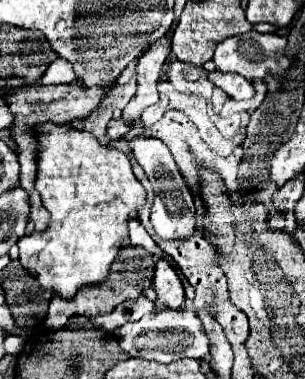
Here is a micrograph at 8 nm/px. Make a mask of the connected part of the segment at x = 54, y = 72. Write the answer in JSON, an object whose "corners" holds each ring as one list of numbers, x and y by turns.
{"corners":[[62,58,54,60,40,80,40,84,72,84,72,82,76,82,76,74,70,62,64,62]]}

